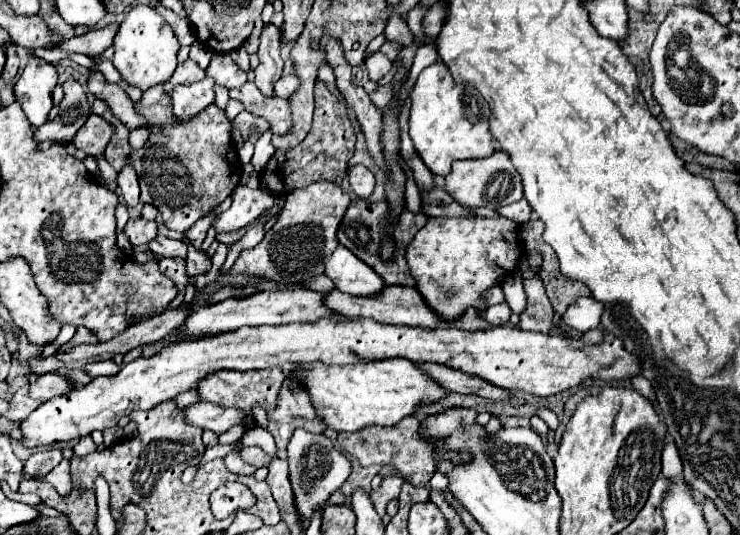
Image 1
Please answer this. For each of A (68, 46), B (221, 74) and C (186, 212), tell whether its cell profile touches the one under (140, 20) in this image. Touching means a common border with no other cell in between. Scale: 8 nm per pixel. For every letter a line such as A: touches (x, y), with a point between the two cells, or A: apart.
A: touches (114, 34)
B: apart
C: touches (162, 82)

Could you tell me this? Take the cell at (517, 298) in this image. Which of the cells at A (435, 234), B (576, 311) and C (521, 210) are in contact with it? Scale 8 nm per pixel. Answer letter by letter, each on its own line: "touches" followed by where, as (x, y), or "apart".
A: touches (506, 278)
B: apart
C: apart

